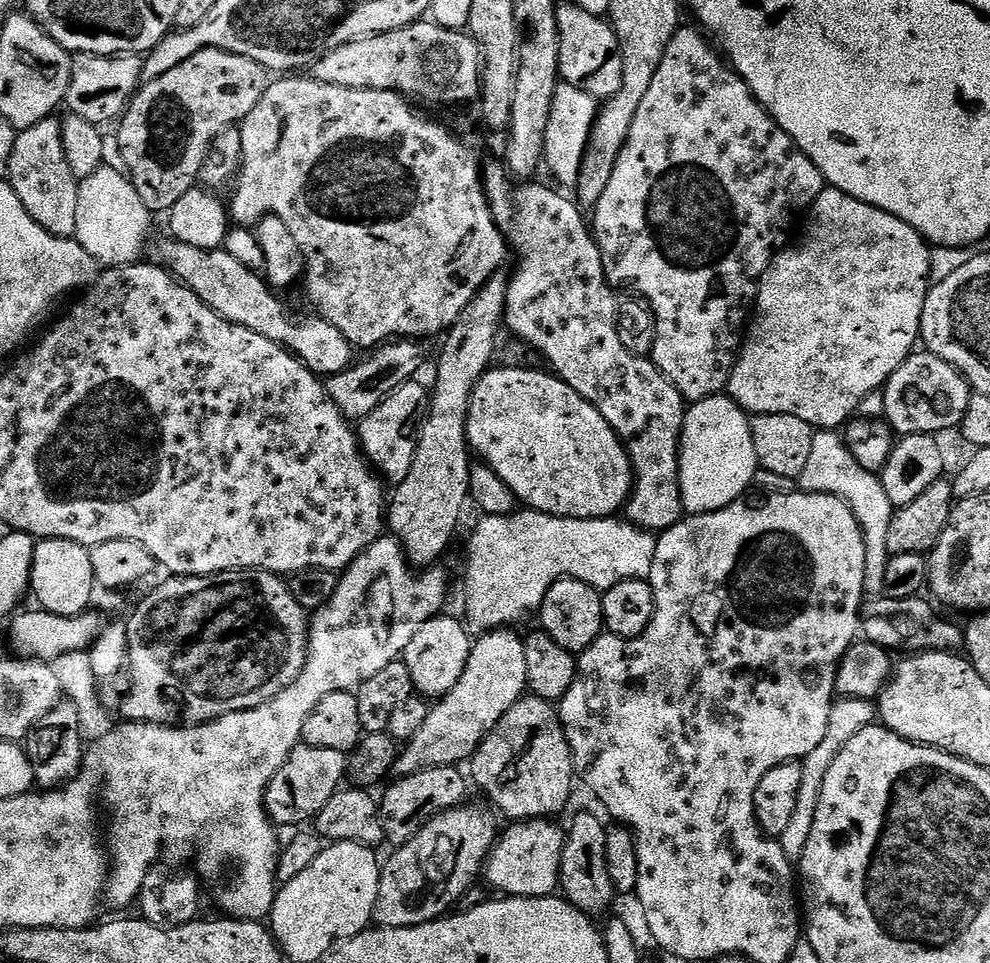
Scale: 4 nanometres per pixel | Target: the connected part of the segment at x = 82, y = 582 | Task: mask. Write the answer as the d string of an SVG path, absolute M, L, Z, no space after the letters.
M46 539L37 543L31 568L31 593L43 611L60 617L74 617L87 611L96 591L91 551L68 539Z

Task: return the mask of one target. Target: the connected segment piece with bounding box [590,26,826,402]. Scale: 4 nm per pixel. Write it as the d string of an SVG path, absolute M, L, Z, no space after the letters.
M681 27L680 31L674 34L674 38L670 38L670 46L666 46L662 66L658 66L658 74L654 74L654 82L650 82L650 90L646 90L646 98L642 98L642 106L638 106L638 114L630 126L626 146L622 146L622 154L614 166L614 174L610 174L606 191L602 193L602 198L598 198L590 216L590 227L596 238L596 245L600 247L602 266L608 283L613 289L627 290L643 298L652 308L653 314L656 315L656 337L650 359L688 402L719 396L727 389L728 379L732 367L736 365L736 357L742 347L742 337L746 332L746 317L753 307L764 271L770 266L777 252L789 243L788 227L811 209L818 194L822 194L826 186L818 166L814 166L812 159L796 145L794 138L790 138L790 134L786 134L786 130L782 130L782 126L778 126L774 117L756 101L756 95L746 81L695 27L692 28Z

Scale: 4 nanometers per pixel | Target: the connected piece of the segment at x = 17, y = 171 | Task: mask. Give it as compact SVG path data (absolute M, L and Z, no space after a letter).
M49 118L16 133L14 150L8 163L7 183L26 206L30 218L51 236L75 237L78 226L78 190L80 185L66 162L66 146L62 142L60 120Z

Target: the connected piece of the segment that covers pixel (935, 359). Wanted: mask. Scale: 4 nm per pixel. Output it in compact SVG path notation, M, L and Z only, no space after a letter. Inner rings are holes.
M927 350L913 351L911 356L894 370L882 389L884 393L884 415L889 428L897 437L914 434L941 434L959 429L974 389L950 362Z

